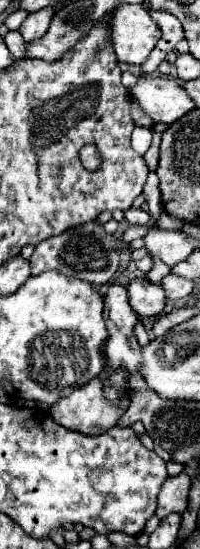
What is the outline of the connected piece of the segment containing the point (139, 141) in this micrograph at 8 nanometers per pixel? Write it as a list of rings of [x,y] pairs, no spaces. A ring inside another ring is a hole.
[[[137,129],[137,131],[133,131],[133,135],[131,135],[131,145],[139,151],[139,155],[145,155],[145,151],[147,151],[149,145],[151,145],[151,131],[147,131],[147,129]]]

